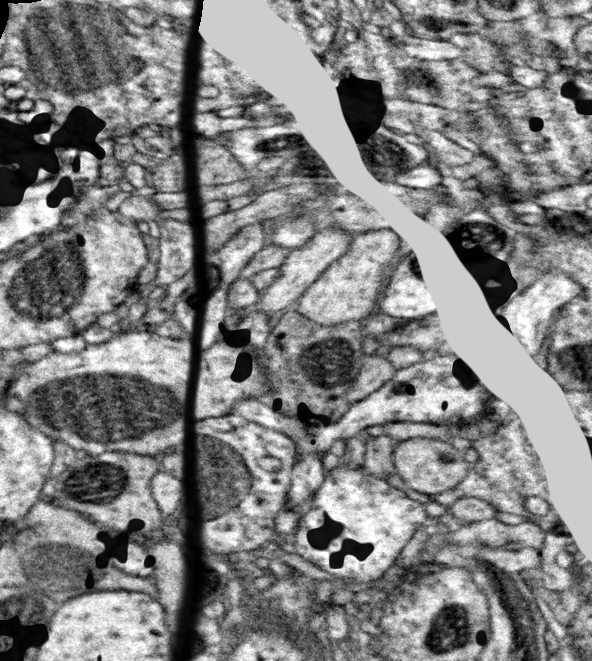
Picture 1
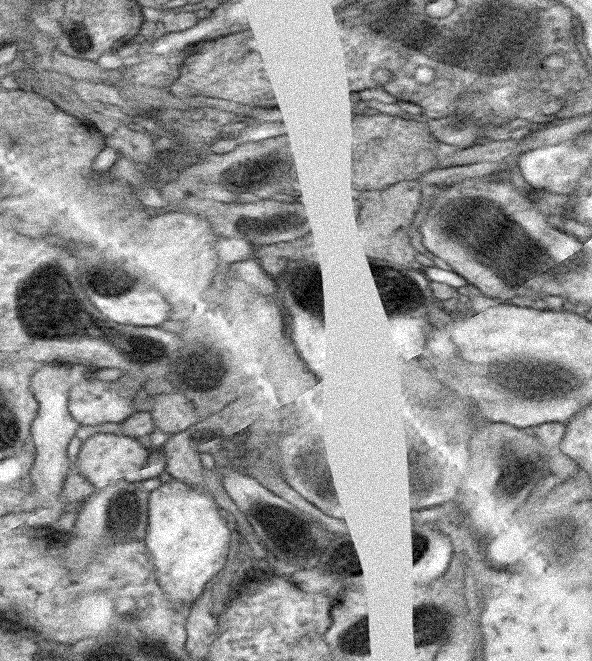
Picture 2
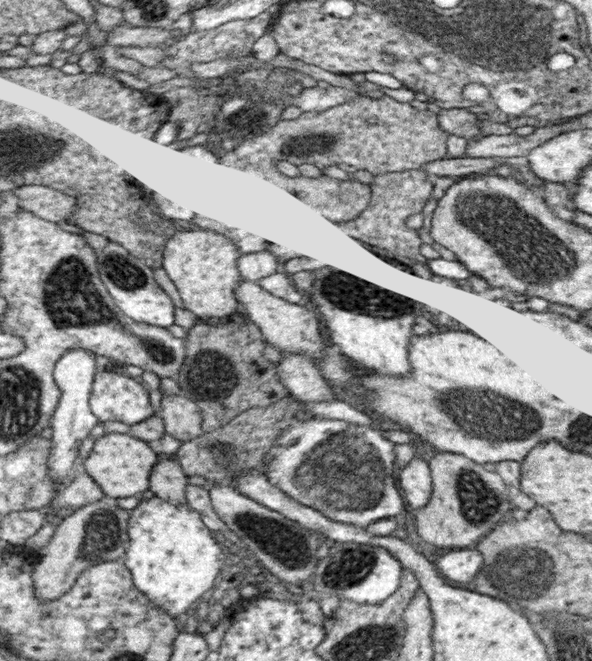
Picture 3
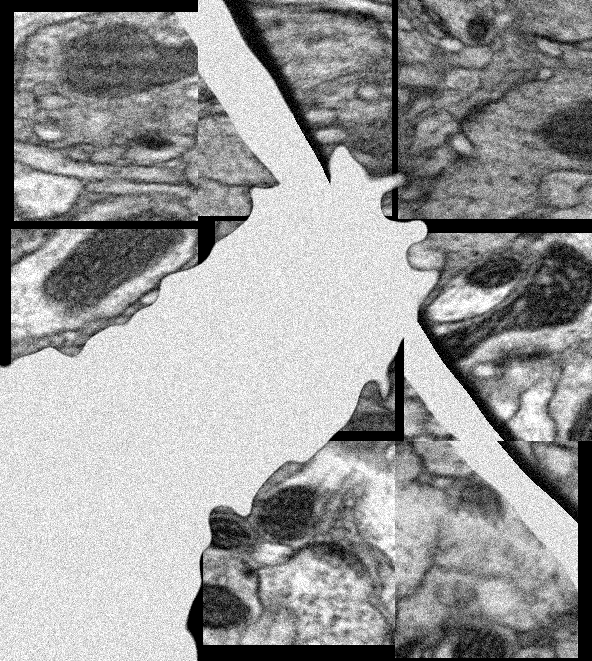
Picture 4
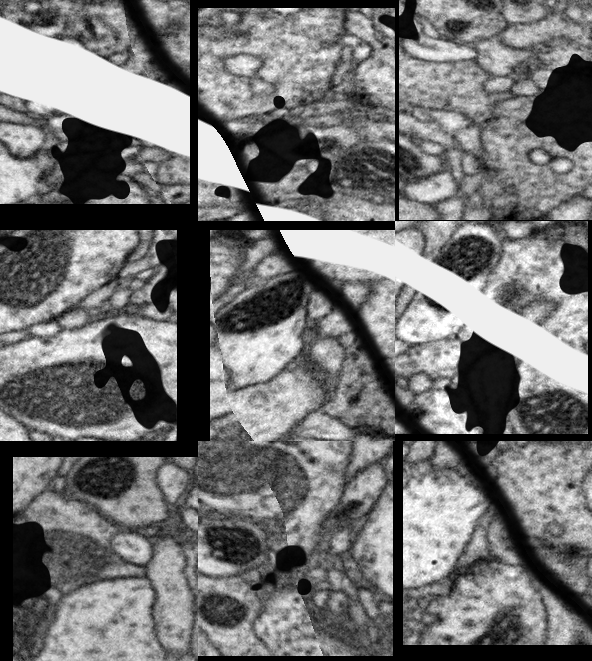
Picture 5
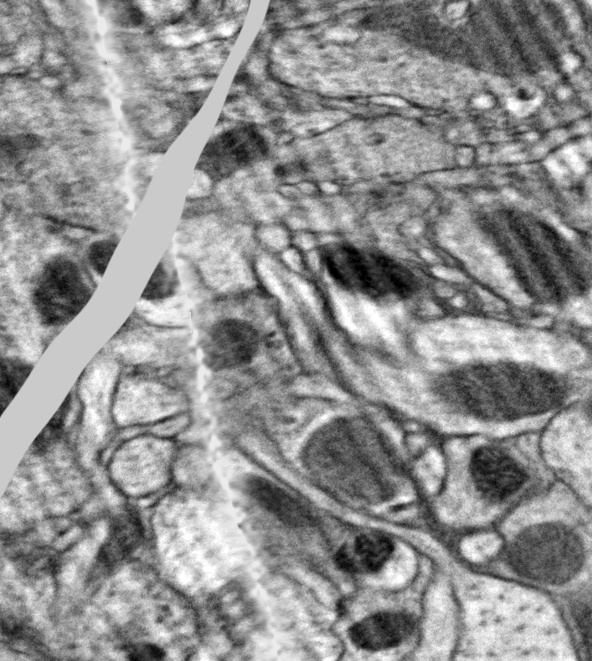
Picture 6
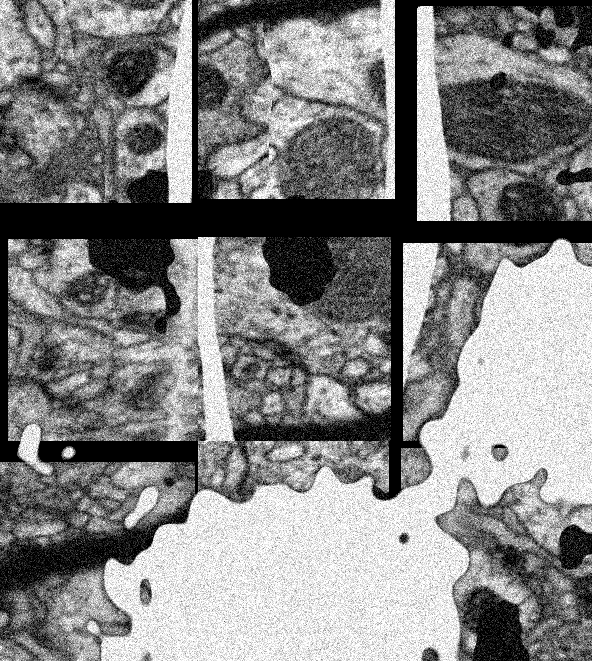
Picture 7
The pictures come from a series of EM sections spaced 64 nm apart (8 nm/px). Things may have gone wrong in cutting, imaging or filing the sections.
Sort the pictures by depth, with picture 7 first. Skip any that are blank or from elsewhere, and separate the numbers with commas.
7, 1, 5, 6, 3, 2, 4

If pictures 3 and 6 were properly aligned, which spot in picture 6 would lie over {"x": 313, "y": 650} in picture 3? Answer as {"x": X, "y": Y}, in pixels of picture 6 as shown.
{"x": 329, "y": 629}

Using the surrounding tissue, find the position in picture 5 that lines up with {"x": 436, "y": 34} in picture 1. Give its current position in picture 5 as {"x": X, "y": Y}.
{"x": 456, "y": 35}

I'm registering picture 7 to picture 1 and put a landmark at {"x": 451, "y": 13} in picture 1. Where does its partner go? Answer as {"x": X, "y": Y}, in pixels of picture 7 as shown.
{"x": 143, "y": 308}

